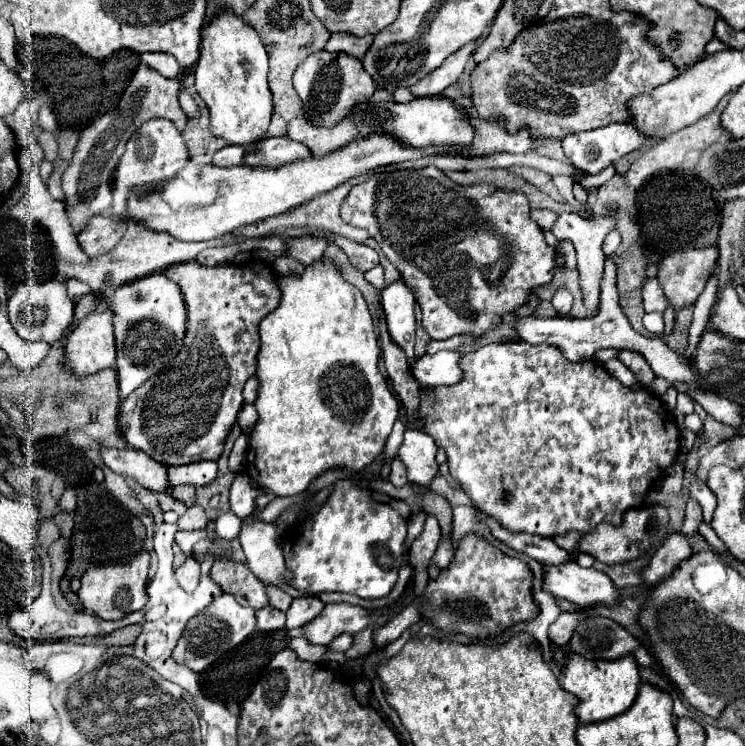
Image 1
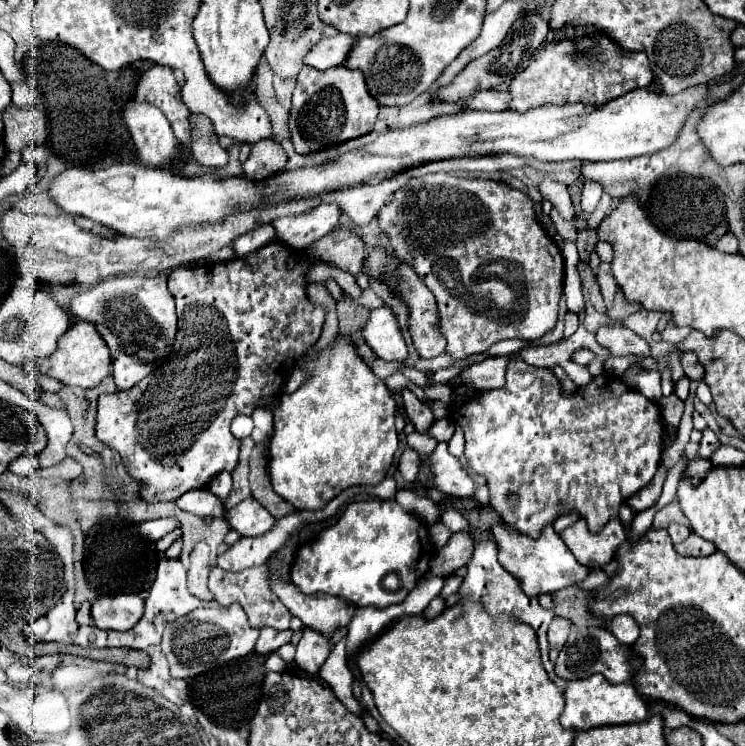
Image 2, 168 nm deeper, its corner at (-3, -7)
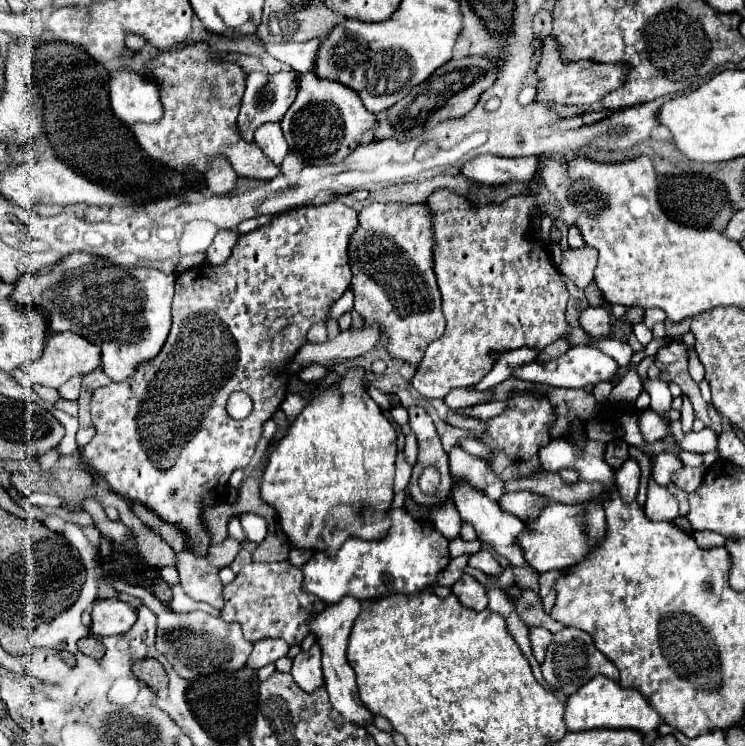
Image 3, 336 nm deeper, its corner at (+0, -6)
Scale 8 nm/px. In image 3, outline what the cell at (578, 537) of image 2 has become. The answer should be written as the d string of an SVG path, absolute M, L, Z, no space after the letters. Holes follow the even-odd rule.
M547 498L539 518L525 522L525 530L517 536L517 542L523 550L523 556L531 568L537 572L559 570L571 564L577 564L603 536L605 536L605 512L599 500L591 500L587 504L567 506Z

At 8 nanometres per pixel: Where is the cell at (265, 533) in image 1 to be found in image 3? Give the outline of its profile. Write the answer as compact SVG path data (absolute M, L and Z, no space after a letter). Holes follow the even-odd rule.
M343 598L341 602L337 604L329 604L327 610L323 610L321 614L313 616L309 620L309 626L313 630L313 634L317 636L317 642L323 650L323 674L325 674L325 688L329 692L329 698L331 698L331 704L333 708L349 722L357 724L357 726L367 726L367 724L373 724L373 718L375 714L365 708L365 704L361 702L359 698L359 692L357 692L357 684L355 684L355 672L353 668L349 666L347 658L345 658L345 650L347 650L347 642L349 642L349 634L351 634L351 628L353 628L353 622L355 618L359 616L361 612L361 602L357 602L355 598Z

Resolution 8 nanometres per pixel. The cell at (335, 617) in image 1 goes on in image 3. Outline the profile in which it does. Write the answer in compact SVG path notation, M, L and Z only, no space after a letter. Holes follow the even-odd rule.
M317 644L309 652L297 654L297 658L293 660L291 676L299 684L299 688L307 692L315 692L325 684L321 672L321 648Z

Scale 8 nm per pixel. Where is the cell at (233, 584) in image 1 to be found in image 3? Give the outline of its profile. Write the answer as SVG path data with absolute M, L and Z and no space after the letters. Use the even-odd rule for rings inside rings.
M251 562L243 566L237 578L225 586L223 596L225 608L221 610L221 618L225 622L239 622L243 628L243 636L249 642L257 642L263 638L281 638L289 646L301 644L307 634L311 634L309 618L327 608L321 598L303 590L303 572L289 562Z

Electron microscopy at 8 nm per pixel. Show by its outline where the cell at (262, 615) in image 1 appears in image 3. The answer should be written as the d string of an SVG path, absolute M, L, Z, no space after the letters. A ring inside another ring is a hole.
M267 638L265 642L257 642L253 646L253 652L251 652L249 660L247 660L247 666L251 670L259 670L259 668L287 656L287 650L289 650L289 646L285 646L285 642L275 640L275 638Z

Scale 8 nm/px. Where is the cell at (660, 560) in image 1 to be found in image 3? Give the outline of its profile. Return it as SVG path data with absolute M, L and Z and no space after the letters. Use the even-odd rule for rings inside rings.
M693 532L693 538L697 540L697 544L701 544L701 548L723 546L723 540L725 540L719 534L715 534L715 532Z

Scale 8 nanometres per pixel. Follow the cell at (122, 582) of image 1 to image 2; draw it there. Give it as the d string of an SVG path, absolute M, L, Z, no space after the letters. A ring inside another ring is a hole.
M138 593L104 595L92 601L92 619L98 629L128 631L144 613L144 599Z

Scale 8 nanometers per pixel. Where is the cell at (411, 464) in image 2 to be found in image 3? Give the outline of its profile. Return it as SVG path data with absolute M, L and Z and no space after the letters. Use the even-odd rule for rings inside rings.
M413 432L407 434L407 442L405 442L405 456L407 456L407 462L409 464L415 464L415 458L417 458L417 438Z

